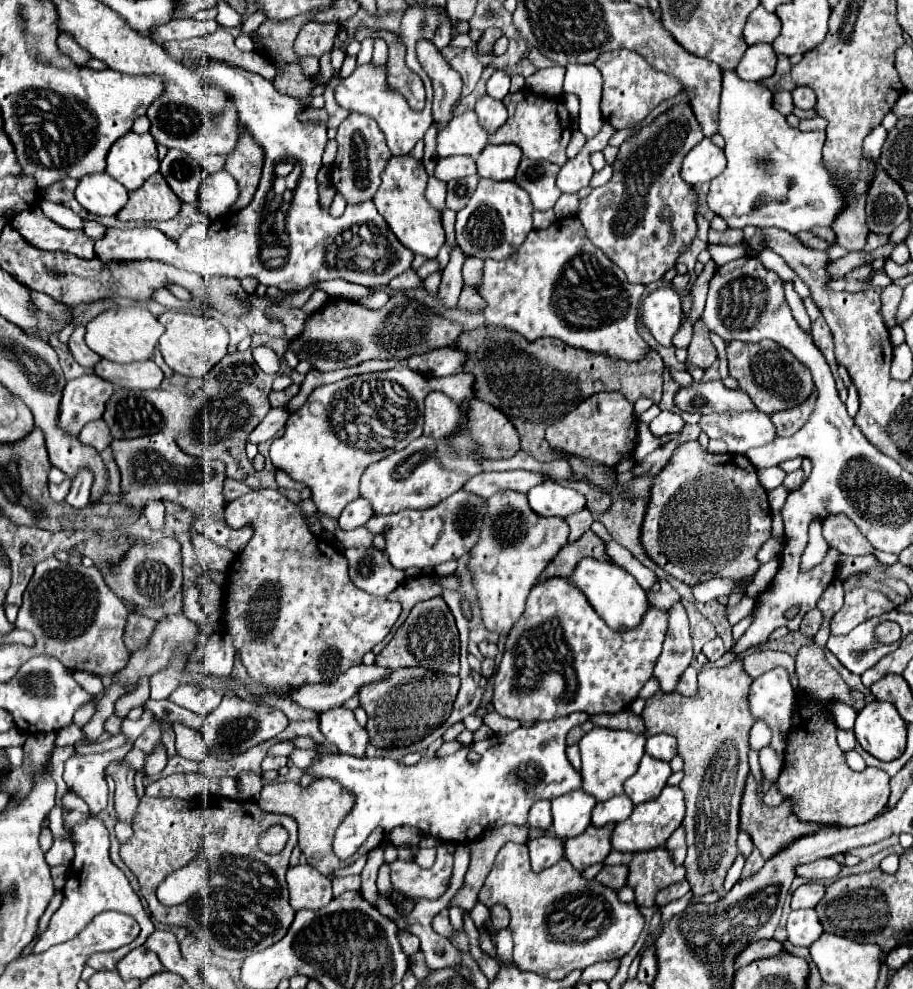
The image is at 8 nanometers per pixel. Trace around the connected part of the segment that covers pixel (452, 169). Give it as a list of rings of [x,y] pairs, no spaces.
[[[447,157],[447,159],[439,159],[437,167],[435,167],[435,177],[439,181],[451,181],[451,179],[461,179],[467,175],[475,175],[477,167],[475,161],[471,157]]]

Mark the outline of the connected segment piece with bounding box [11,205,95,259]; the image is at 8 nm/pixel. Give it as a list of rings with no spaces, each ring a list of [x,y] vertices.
[[[37,205],[15,215],[11,219],[11,225],[21,233],[21,237],[27,243],[31,243],[33,247],[39,247],[43,251],[73,253],[75,257],[81,257],[81,259],[95,257],[93,241],[83,231],[65,229],[65,227],[53,223],[49,217],[45,217],[41,213],[41,209]]]

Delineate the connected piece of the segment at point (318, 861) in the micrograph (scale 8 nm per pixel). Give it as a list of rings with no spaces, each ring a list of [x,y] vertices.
[[[317,779],[307,787],[301,787],[297,781],[279,781],[279,783],[273,783],[271,789],[263,787],[263,791],[257,799],[257,805],[265,813],[289,815],[297,821],[297,827],[299,827],[299,843],[297,845],[299,845],[299,849],[307,857],[307,863],[313,865],[319,873],[323,873],[327,877],[331,875],[333,869],[353,865],[361,855],[367,855],[369,851],[373,851],[375,847],[379,847],[383,843],[383,829],[375,829],[375,833],[371,833],[371,837],[367,837],[367,841],[357,849],[357,853],[351,859],[335,857],[335,853],[333,853],[335,829],[339,827],[339,823],[343,821],[343,817],[349,813],[351,805],[353,805],[351,793],[347,793],[337,781]]]

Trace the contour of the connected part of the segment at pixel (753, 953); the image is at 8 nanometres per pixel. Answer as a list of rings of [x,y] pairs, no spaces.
[[[763,939],[763,941],[755,941],[751,945],[747,945],[747,949],[743,949],[743,953],[739,953],[739,957],[735,959],[735,967],[743,967],[749,965],[751,961],[757,961],[761,957],[771,957],[777,955],[779,951],[783,951],[781,943],[775,939]]]

